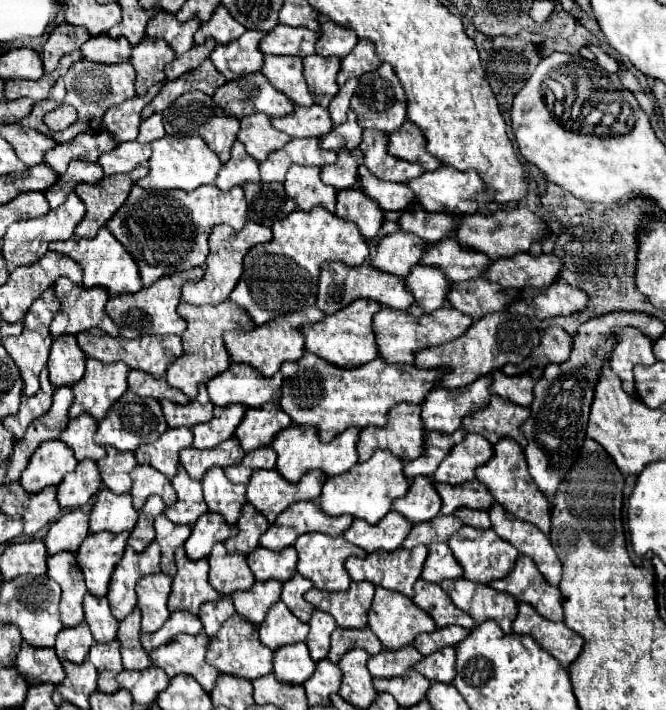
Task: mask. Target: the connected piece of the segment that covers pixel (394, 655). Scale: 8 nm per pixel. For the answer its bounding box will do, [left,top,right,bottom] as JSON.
[367,645,423,677]

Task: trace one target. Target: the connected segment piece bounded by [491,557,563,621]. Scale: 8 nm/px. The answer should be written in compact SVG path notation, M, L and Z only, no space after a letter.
M519 557L513 573L491 583L493 589L513 595L521 603L529 603L541 617L549 621L563 621L563 607L559 603L559 589L549 585L537 571L535 563Z

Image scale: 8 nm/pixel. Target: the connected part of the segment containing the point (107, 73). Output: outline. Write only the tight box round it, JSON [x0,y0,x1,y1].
[21,59,135,141]

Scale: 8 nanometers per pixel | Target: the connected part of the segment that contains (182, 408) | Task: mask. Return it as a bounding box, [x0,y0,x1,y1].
[161,383,215,427]

